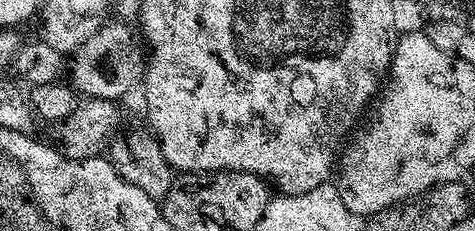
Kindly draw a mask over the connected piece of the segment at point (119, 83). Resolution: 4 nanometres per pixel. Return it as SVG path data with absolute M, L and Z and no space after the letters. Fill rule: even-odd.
M110 23L74 52L67 64L66 75L81 96L120 101L135 83L137 86L141 82L146 66L146 51L141 36L133 28L132 32L124 23Z

